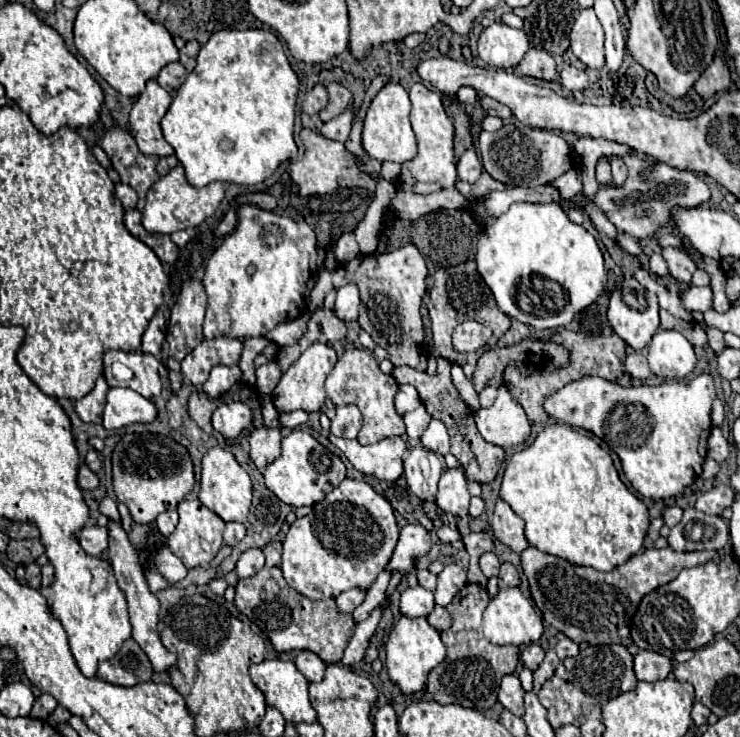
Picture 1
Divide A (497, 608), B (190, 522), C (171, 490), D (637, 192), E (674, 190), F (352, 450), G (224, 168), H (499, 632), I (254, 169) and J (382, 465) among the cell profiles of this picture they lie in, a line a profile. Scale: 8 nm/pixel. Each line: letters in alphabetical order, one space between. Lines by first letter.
A H
B
C
D E
F J
G I

